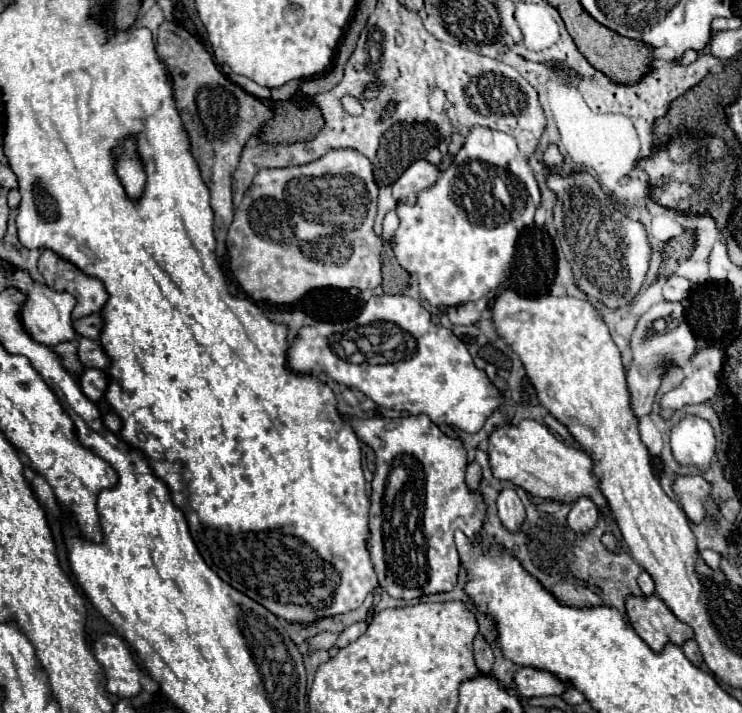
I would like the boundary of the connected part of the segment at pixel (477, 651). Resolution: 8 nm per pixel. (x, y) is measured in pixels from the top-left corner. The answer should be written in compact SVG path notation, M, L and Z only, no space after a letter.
M478 635L476 641L474 641L474 661L476 661L476 667L480 673L488 675L492 671L492 663L494 663L494 655L492 655L492 649L490 645Z

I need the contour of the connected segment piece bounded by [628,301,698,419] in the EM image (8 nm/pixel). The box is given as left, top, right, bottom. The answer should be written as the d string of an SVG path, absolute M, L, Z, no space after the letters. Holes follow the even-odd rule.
M664 301L640 317L640 321L632 333L632 367L628 371L630 407L638 419L644 415L650 415L650 411L652 411L654 395L656 395L656 391L660 387L660 379L664 375L664 365L668 361L672 361L672 363L684 367L690 361L690 357L696 353L696 349L698 349L698 337L686 321L686 307L682 303ZM656 319L666 321L664 333L654 333L652 323Z

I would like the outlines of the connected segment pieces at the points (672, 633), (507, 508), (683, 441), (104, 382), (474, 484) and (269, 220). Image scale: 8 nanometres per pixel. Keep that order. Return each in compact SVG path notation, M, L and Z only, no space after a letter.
M628 595L626 613L634 625L634 631L652 651L660 651L666 643L682 645L686 639L694 637L692 629L678 621L658 595Z
M502 489L500 491L498 515L500 515L504 527L508 527L510 531L516 531L516 527L520 527L520 523L524 521L524 515L526 515L524 505L522 505L522 501L514 489Z
M684 415L670 431L670 447L676 463L706 473L716 453L716 435L706 419Z
M86 369L80 379L80 385L92 401L100 401L108 389L108 373L100 369Z
M470 463L466 469L466 487L474 493L480 491L480 481L482 481L482 469L478 463Z
M330 149L320 159L298 167L260 169L228 227L226 249L232 277L252 301L268 301L274 305L294 305L302 295L320 287L376 289L382 283L382 239L372 229L376 199L378 185L372 175L372 163L356 149Z

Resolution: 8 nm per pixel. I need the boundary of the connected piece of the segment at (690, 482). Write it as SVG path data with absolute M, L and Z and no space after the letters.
M694 475L694 477L678 477L674 483L674 491L682 501L682 507L688 515L690 521L700 523L706 517L706 507L704 501L708 499L708 483L704 477Z

